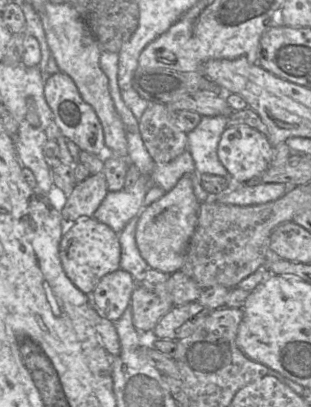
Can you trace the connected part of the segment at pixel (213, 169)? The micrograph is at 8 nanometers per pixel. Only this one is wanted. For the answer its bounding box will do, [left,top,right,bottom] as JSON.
[186,115,231,179]

